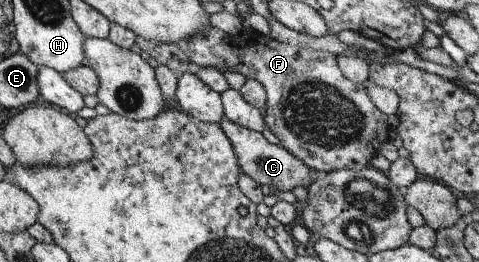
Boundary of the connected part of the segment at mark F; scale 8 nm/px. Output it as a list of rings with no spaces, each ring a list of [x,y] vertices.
[[[211,26],[200,35],[194,35],[188,43],[193,51],[190,60],[192,67],[214,67],[220,71],[222,67],[228,67],[241,72],[247,79],[260,82],[267,94],[266,117],[263,118],[266,126],[288,152],[322,174],[340,169],[362,170],[379,153],[382,144],[388,142],[392,129],[388,124],[388,115],[380,112],[370,100],[364,84],[352,82],[342,74],[334,53],[281,43],[244,26],[237,35],[225,34]]]

